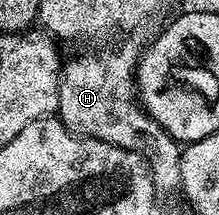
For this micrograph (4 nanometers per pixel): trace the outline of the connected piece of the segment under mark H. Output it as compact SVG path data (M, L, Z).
M121 45L118 49L93 49L61 66L57 90L59 120L79 137L90 137L115 147L139 153L149 165L153 187L158 194L177 193L181 187L182 146L145 108L137 96L135 70L139 49Z

